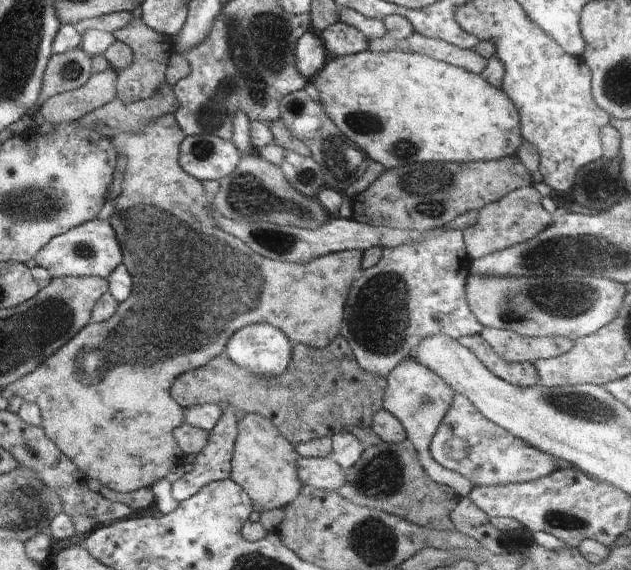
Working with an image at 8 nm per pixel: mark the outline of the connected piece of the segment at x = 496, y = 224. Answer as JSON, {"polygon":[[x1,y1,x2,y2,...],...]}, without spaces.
{"polygon":[[534,185,517,188,485,205,479,211,479,219,475,225,466,227,462,231,465,251,471,260,481,259,492,253,499,253,518,243,525,243,537,237,553,220,547,210,541,206,541,195]]}

